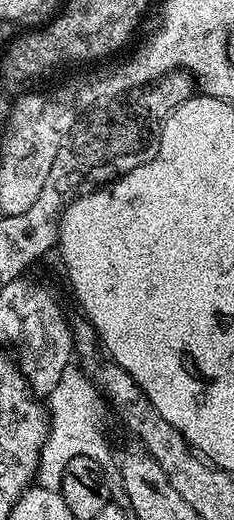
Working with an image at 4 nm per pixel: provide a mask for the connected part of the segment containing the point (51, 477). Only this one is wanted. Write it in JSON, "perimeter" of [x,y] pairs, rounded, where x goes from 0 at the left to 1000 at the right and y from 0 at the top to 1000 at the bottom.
{"perimeter":[[[308,702],[261,717],[261,733],[226,740],[226,748],[192,762],[192,781],[209,800],[209,819],[192,829],[184,862],[167,865],[167,902],[158,908],[162,935],[248,944],[278,894],[312,887],[312,879],[397,879],[427,887],[453,885],[457,844],[423,823],[423,806],[406,800],[406,783],[389,777],[397,737]]]}

